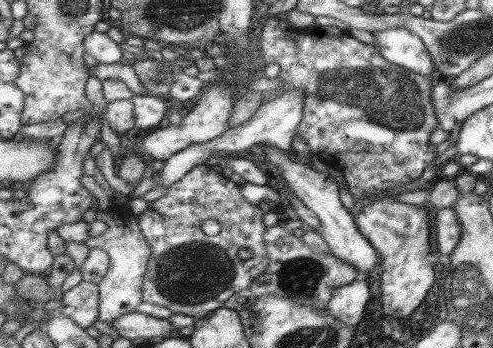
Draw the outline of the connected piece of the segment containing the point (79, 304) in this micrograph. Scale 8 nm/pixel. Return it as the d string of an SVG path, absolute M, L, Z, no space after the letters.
M79 281L74 287L61 294L61 307L58 313L72 319L78 327L86 330L97 321L99 289L96 283Z

